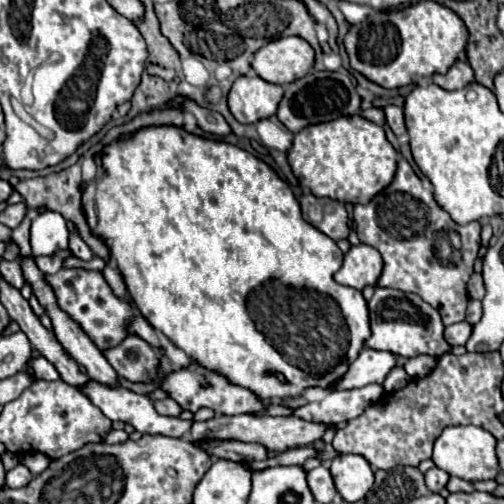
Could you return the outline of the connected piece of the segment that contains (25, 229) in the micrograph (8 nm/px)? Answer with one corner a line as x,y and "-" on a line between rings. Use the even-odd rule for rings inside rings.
26,215
20,225
12,231
11,238
19,245
21,257
33,258
29,241
30,225
31,220

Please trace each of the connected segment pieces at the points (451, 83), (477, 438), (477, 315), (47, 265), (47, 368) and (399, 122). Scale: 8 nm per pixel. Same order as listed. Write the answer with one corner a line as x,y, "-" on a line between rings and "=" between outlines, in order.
455,61
453,67
445,75
433,75
433,83
439,85
441,89
463,89
469,83
473,83
473,69
469,67
467,61
=
459,425
459,427
447,427
439,439
435,441
433,449
433,461
439,469
447,471
451,477
459,477
465,481
483,481
483,479
495,479
499,473
499,463
495,457
495,437
475,425
=
470,299
469,307
467,307
467,323
475,325
482,317
482,304
481,301
=
63,249
63,251
55,251
55,255
35,257
35,265
39,267
39,271
45,271
47,275
49,273
57,273
63,267
63,261
65,261
67,253
71,253
71,251
69,249
=
43,359
43,361
33,361
31,367
35,369
35,377
37,379
45,379
45,381
55,381
55,379
59,379
59,373
57,373
55,365
53,365
51,361
47,361
47,359
=
387,105
385,109
385,117
387,117
387,123
389,127
393,129
393,133
397,137
401,137
405,133
405,121
403,121
403,109
397,107
397,105

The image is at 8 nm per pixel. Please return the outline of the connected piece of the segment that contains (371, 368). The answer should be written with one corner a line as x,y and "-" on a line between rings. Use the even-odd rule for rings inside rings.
365,347
361,355
349,365
345,379
337,383
337,387
353,389
369,383
383,383
395,365
397,365
397,357
391,351
375,351

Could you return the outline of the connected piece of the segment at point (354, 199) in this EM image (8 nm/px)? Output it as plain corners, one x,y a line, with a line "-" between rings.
359,113
335,119
333,123
305,127
305,131
295,135
287,157
301,187
309,189
315,197
329,197
353,205
369,203
393,181
397,169
397,151
387,141
383,127
367,121

